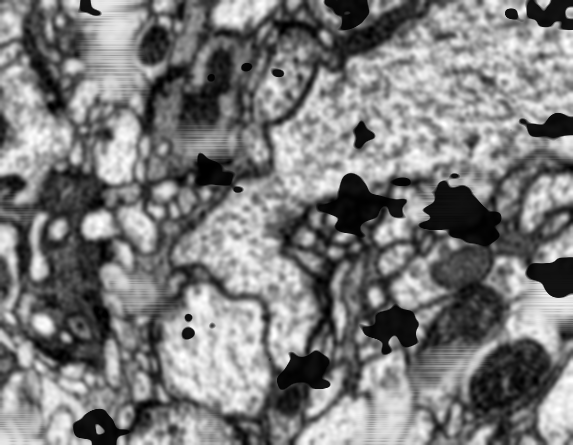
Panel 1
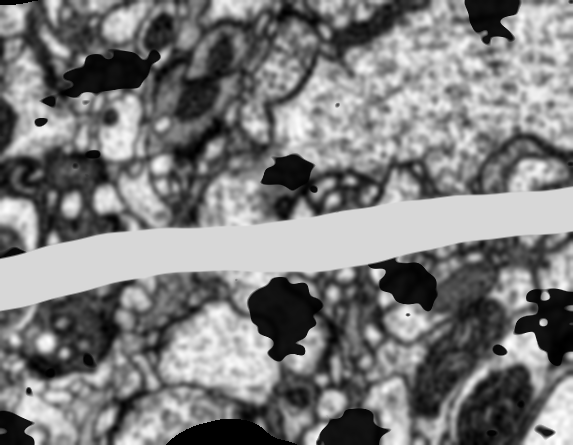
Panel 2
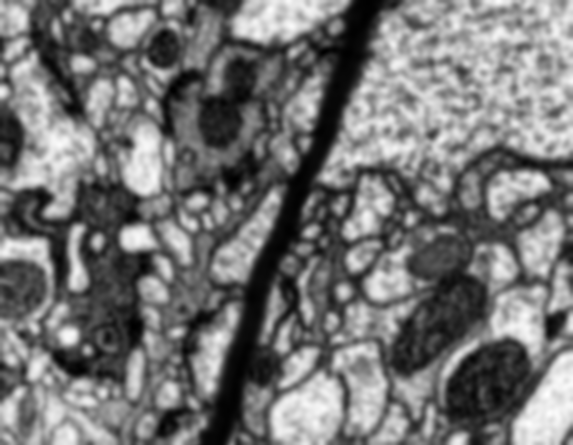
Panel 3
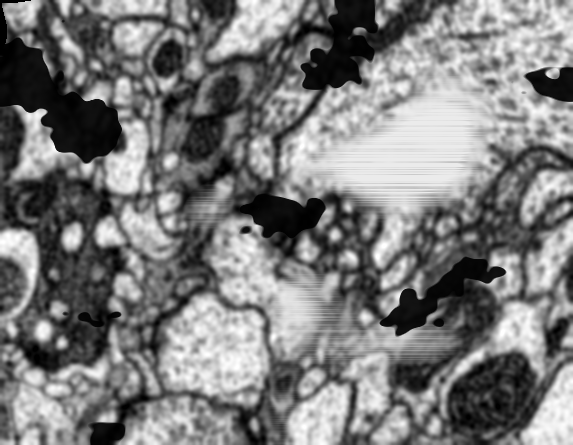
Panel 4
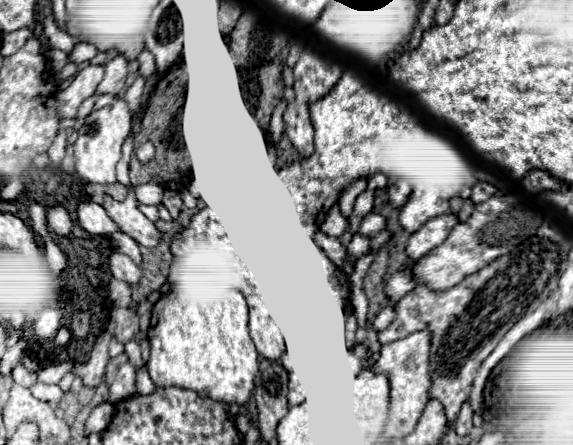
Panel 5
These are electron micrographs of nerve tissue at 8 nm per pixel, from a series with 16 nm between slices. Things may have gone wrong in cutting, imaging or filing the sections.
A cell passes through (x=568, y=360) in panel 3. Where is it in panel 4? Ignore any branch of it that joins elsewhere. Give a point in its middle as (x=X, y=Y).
(x=556, y=427)

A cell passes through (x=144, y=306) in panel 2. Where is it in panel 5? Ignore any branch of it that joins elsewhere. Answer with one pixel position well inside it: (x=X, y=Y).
(x=122, y=267)

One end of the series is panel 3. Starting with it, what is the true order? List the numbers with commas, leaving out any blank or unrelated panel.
3, 1, 5, 2, 4

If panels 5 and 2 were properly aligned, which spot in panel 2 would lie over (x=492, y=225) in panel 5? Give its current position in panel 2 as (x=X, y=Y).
(x=445, y=286)

